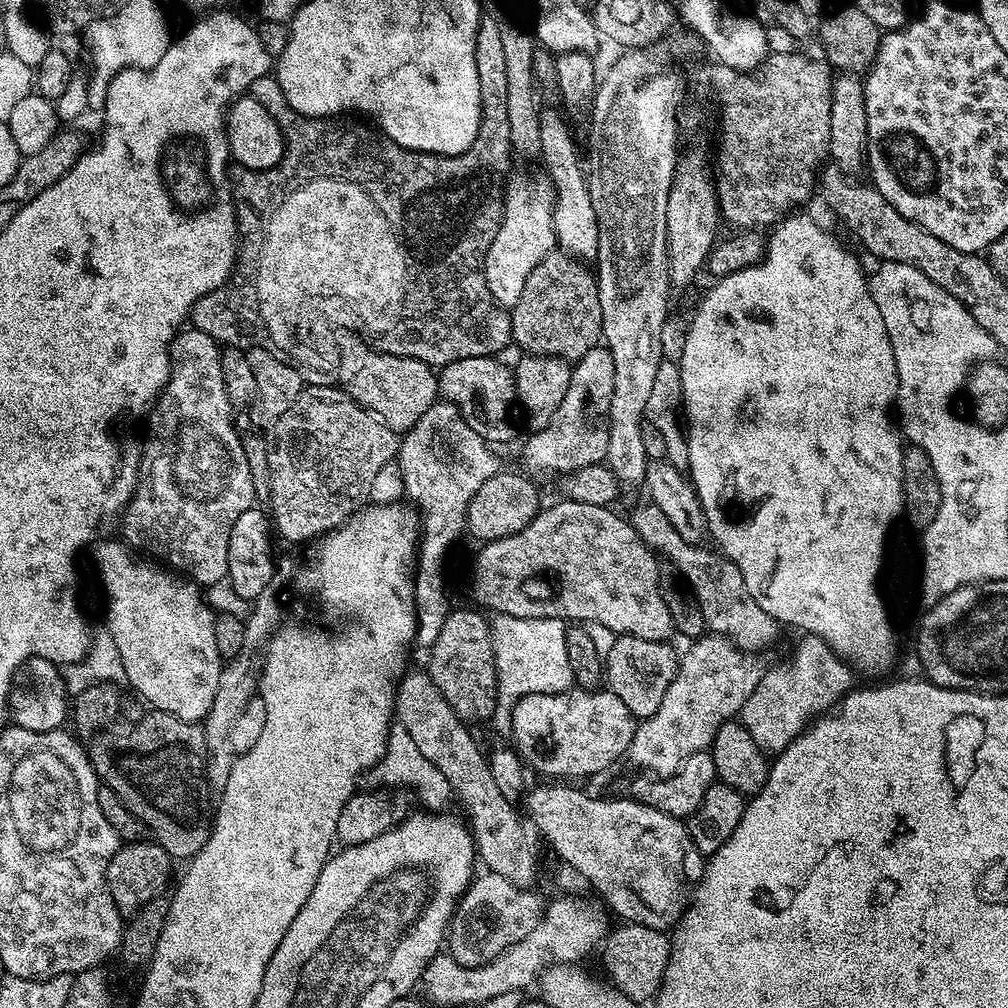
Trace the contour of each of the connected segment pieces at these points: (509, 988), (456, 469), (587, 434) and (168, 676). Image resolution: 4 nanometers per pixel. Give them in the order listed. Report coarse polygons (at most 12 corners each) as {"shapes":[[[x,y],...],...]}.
{"shapes":[[[560,894],[482,966],[450,954],[422,975],[433,1002],[483,1006],[520,992],[550,961],[583,961],[609,913]],[[437,402],[403,433],[418,509],[415,643],[453,607],[452,559],[493,445]],[[614,362],[572,364],[562,406],[524,444],[534,470],[569,474],[608,455]],[[101,539],[124,680],[203,721],[222,667],[201,585]]]}

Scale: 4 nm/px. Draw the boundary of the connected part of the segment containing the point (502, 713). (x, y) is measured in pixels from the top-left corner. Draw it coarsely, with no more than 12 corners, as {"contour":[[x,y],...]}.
{"contour":[[491,617],[495,723],[573,687],[563,620]]}

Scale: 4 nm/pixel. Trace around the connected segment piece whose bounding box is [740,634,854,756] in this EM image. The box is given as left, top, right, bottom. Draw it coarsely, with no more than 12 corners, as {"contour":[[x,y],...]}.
{"contour":[[807,634],[765,669],[740,711],[779,755],[851,691],[854,672]]}

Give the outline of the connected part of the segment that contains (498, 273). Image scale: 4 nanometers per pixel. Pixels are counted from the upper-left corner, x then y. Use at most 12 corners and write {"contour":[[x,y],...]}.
{"contour":[[547,179],[507,181],[484,256],[486,286],[511,310],[557,247]]}

